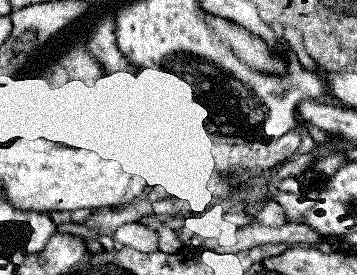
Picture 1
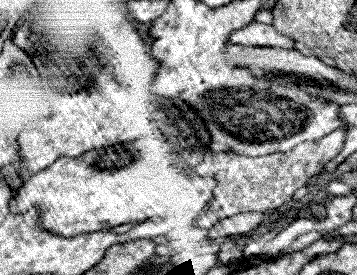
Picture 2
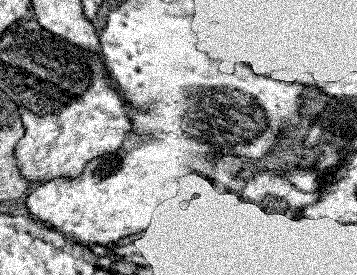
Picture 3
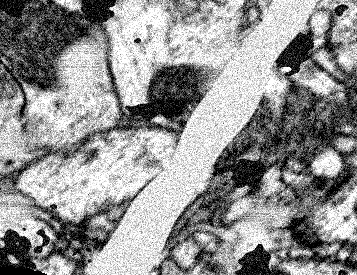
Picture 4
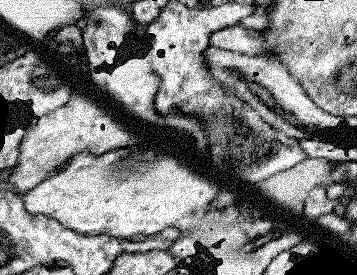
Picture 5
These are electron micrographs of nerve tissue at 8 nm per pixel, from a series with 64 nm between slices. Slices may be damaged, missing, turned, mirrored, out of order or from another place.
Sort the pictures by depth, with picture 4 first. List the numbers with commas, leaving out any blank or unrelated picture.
4, 3, 1, 2, 5

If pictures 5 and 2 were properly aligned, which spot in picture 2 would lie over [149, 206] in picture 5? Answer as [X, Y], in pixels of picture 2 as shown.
[124, 200]

